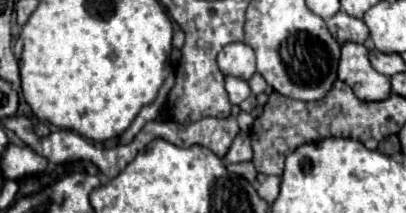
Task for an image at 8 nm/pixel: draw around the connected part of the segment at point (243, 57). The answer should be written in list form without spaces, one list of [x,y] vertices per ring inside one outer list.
[[[232,42],[218,54],[218,66],[224,74],[250,80],[250,76],[256,72],[254,50],[244,42]]]

